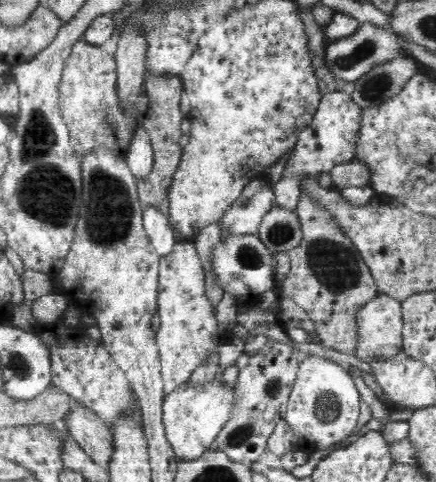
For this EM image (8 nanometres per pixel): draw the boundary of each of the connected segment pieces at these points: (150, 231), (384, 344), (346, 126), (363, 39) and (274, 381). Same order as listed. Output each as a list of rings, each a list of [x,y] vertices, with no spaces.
[[[143,207],[143,228],[160,256],[168,256],[176,243],[169,221],[158,208]]]
[[[380,293],[375,299],[363,304],[356,313],[356,342],[355,356],[359,362],[366,363],[375,360],[376,356],[380,359],[392,359],[400,350],[403,350],[402,328],[403,316],[401,303],[394,300],[391,296]]]
[[[332,92],[323,96],[312,122],[298,134],[293,151],[289,156],[282,178],[272,184],[276,207],[284,207],[294,211],[297,207],[301,190],[300,182],[304,178],[317,178],[318,174],[328,174],[334,166],[342,162],[356,161],[356,140],[360,132],[362,107],[352,101],[352,97],[344,92]]]
[[[362,23],[352,36],[328,42],[328,47],[324,48],[324,64],[328,65],[337,78],[353,82],[371,72],[378,64],[396,59],[404,50],[405,46],[400,44],[400,40],[392,32],[370,23]]]
[[[268,340],[265,346],[249,358],[246,367],[240,369],[238,382],[234,384],[234,408],[228,418],[228,423],[210,451],[221,451],[232,461],[244,464],[256,464],[261,461],[270,436],[286,414],[288,398],[292,392],[292,384],[296,380],[296,368],[306,354],[300,348],[283,342]]]

